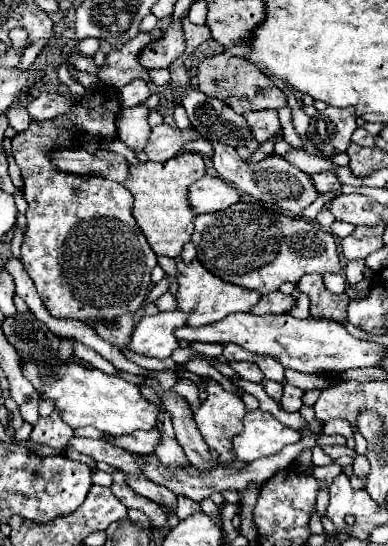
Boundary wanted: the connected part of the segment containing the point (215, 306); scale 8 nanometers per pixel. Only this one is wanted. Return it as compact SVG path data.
M195 258L189 266L187 264L177 264L179 270L179 292L177 292L177 304L179 310L195 310L191 318L187 320L187 326L205 326L217 322L217 316L227 316L233 312L251 312L251 308L261 300L259 292L251 292L245 288L239 288L235 284L227 284L219 280L215 274L203 268L199 260Z

